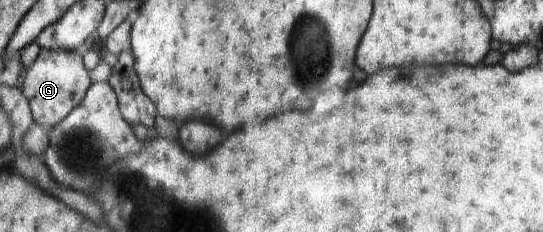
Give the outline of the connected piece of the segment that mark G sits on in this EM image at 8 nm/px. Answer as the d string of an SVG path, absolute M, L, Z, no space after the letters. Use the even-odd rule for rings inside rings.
M41 48L34 64L23 71L18 84L30 104L34 121L48 130L64 120L92 87L89 72L77 50L50 51Z

